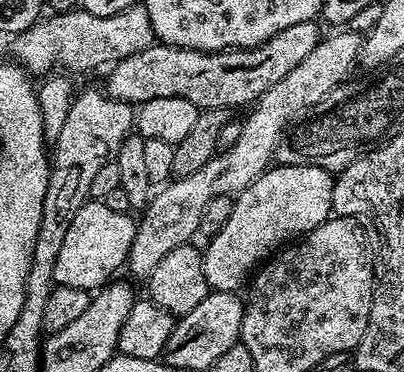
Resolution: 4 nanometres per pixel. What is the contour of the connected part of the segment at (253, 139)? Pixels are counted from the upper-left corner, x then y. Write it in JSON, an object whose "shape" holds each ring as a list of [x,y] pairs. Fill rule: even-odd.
{"shape":[[[349,30],[335,32],[338,33],[335,36],[328,37],[327,40],[326,37],[319,39],[316,50],[312,50],[312,54],[308,54],[308,58],[304,58],[304,62],[296,65],[286,77],[280,78],[280,82],[276,82],[276,86],[269,88],[259,100],[254,101],[252,107],[245,113],[245,115],[247,114],[246,120],[243,119],[241,121],[240,138],[231,148],[219,151],[211,156],[208,162],[204,162],[204,166],[200,166],[200,170],[196,170],[196,174],[188,174],[187,176],[171,179],[169,183],[159,187],[151,195],[144,211],[141,213],[141,216],[143,215],[142,220],[140,216],[137,221],[134,237],[132,238],[130,259],[128,261],[128,269],[130,268],[132,275],[142,276],[142,278],[150,277],[152,270],[156,270],[156,265],[171,250],[176,250],[176,246],[181,244],[191,243],[195,239],[193,237],[194,232],[196,236],[196,233],[202,227],[204,206],[208,206],[208,202],[212,202],[212,198],[234,196],[243,192],[256,178],[266,175],[267,168],[271,167],[274,160],[276,146],[282,141],[286,129],[295,120],[305,116],[312,106],[316,106],[316,102],[320,102],[320,98],[327,96],[337,84],[343,83],[351,75],[351,73],[349,74],[350,67],[353,69],[357,65],[360,46],[364,39],[363,33]]]}

